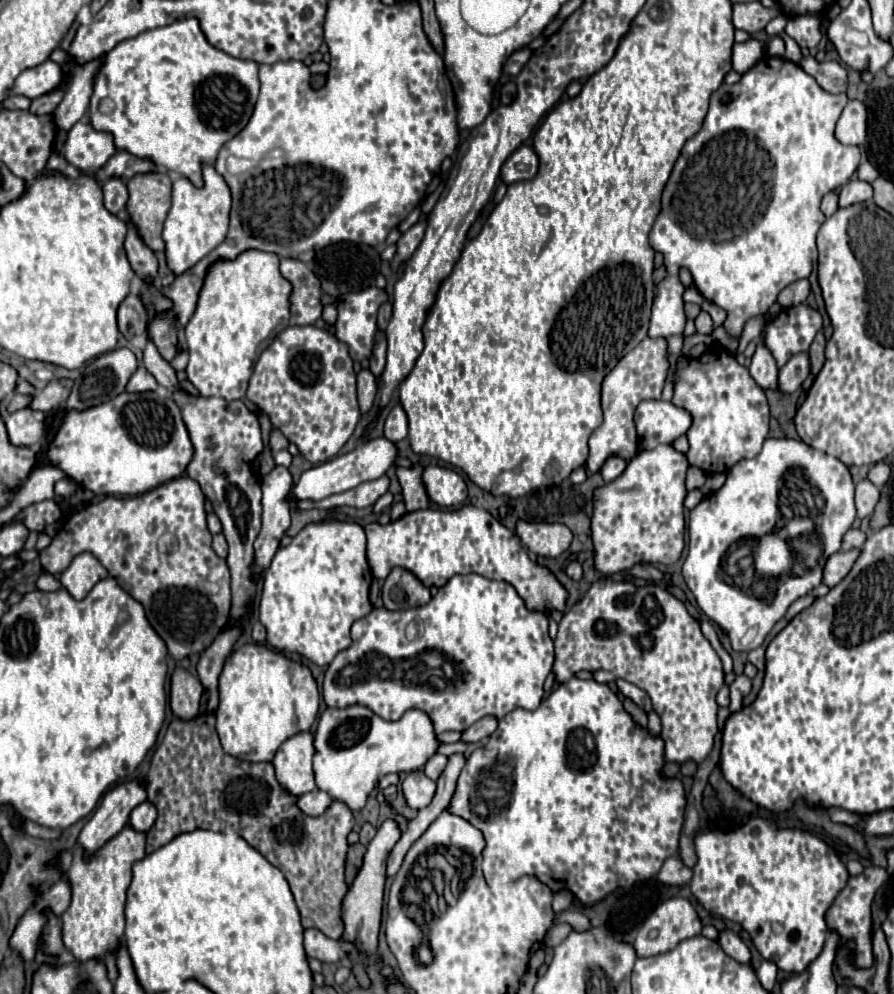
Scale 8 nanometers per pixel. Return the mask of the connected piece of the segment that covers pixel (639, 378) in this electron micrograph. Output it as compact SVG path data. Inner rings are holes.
M644 338L632 352L618 360L618 364L606 374L602 382L602 412L604 422L592 432L588 448L588 470L598 472L600 464L612 454L624 456L624 460L632 458L632 452L638 448L638 434L634 426L634 412L642 400L658 400L664 388L668 372L666 362L666 340L660 338Z

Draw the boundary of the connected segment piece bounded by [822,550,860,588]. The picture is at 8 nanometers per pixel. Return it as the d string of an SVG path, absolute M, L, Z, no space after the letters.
M842 550L842 552L832 554L832 556L828 558L826 566L824 566L824 578L822 578L822 582L824 582L828 588L836 586L836 584L850 572L850 568L852 568L852 564L856 562L858 554L860 554L860 550L848 550L848 552Z

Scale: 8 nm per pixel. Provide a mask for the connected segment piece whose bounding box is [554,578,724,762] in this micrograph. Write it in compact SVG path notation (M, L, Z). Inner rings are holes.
M600 578L584 598L564 612L562 622L558 626L558 636L554 640L556 646L556 662L554 674L558 682L570 680L580 670L610 670L618 678L624 678L638 688L646 690L654 710L662 720L664 738L664 758L670 762L684 762L694 760L702 762L714 744L714 736L718 732L716 726L716 694L724 684L722 662L710 642L702 636L700 624L692 618L686 606L658 586L640 586L636 588L630 582L614 582L608 578Z

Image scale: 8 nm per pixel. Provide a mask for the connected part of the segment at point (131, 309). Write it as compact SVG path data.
M128 294L118 308L118 328L122 336L136 348L146 346L146 324L148 324L148 310L144 308L140 296Z

